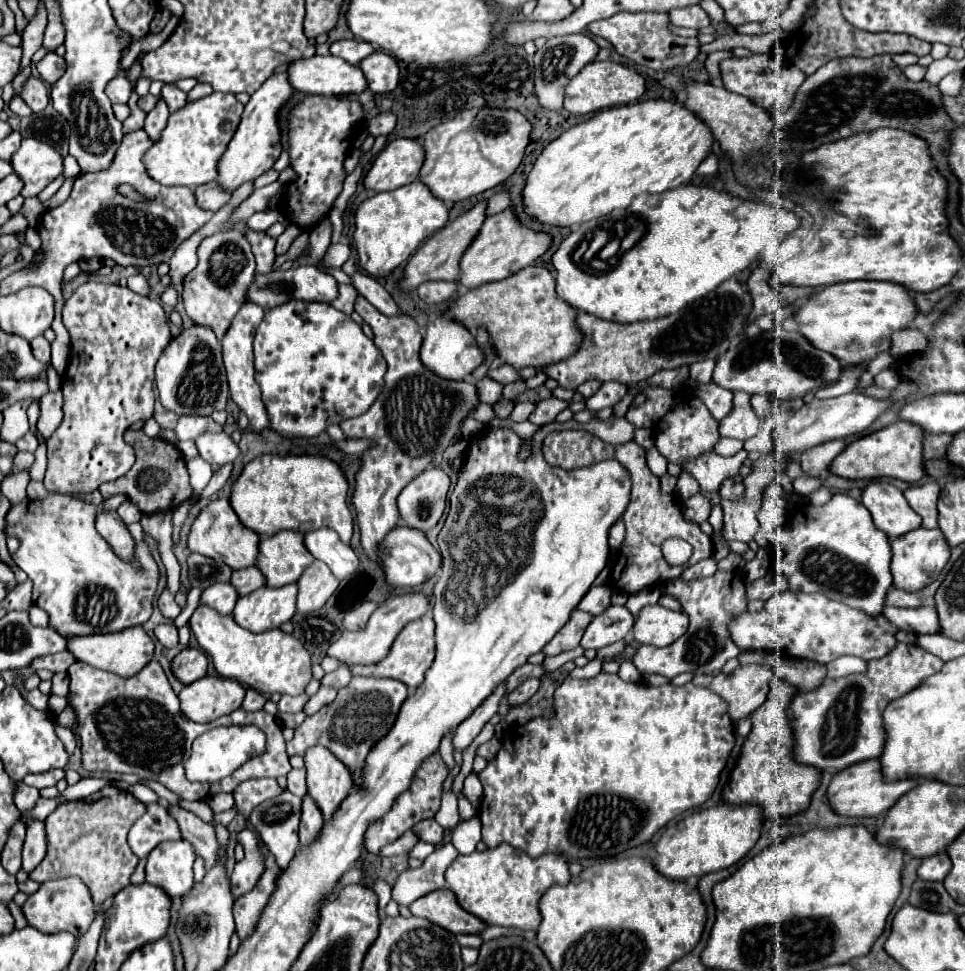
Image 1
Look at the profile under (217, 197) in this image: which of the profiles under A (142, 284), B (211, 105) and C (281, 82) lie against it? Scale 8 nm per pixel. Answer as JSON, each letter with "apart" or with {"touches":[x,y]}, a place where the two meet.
{"A":"apart","B":{"touches":[205,182]},"C":{"touches":[222,186]}}

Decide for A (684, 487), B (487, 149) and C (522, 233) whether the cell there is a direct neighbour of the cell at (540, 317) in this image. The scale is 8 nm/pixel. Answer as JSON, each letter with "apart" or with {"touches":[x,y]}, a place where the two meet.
{"A":"apart","B":"apart","C":{"touches":[501,279]}}

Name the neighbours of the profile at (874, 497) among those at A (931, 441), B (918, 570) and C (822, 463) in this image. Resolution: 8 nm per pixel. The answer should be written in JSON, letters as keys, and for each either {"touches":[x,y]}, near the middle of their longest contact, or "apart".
{"A":"apart","B":{"touches":[906,532]},"C":"apart"}

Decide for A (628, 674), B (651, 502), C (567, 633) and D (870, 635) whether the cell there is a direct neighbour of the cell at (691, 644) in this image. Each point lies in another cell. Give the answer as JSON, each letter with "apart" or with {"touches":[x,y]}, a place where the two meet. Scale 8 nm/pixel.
{"A":{"touches":[636,667]},"B":{"touches":[669,579]},"C":"apart","D":{"touches":[730,631]}}

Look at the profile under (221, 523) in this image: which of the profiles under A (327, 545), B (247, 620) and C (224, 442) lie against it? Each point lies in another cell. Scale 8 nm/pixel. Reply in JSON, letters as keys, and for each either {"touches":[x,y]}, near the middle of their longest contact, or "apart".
{"A":"apart","B":"apart","C":"apart"}

